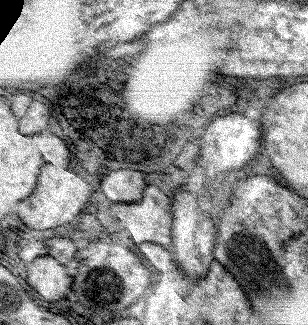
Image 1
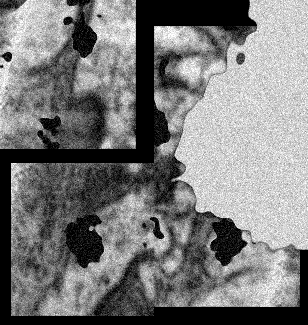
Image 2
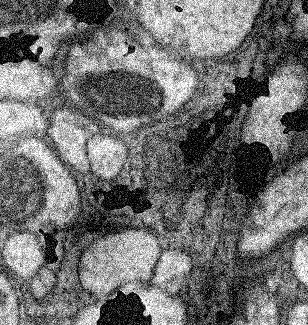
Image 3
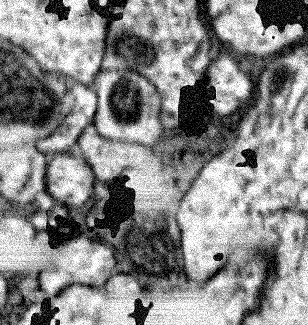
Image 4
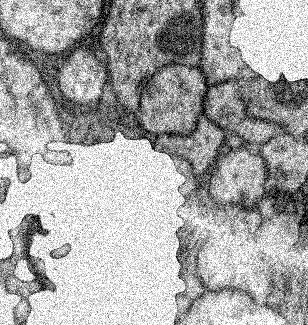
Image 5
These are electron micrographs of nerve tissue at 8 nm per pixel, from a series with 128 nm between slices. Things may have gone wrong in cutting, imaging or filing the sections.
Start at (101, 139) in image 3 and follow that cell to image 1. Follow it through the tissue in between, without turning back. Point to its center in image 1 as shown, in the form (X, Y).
(119, 186)

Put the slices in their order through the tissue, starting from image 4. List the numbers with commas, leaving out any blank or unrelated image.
4, 5, 1, 2, 3

